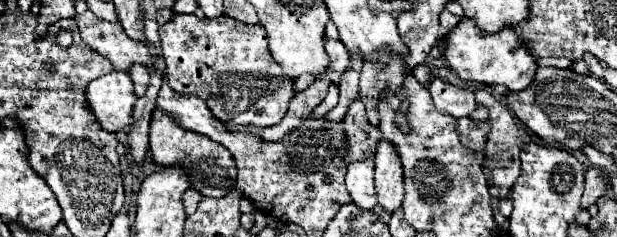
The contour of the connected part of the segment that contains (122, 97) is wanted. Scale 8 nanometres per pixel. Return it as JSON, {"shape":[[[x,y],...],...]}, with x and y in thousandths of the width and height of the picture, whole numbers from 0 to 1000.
{"shape":[[[183,295],[180,312],[147,338],[138,414],[147,481],[173,557],[193,557],[212,523],[222,405],[206,304]]]}

